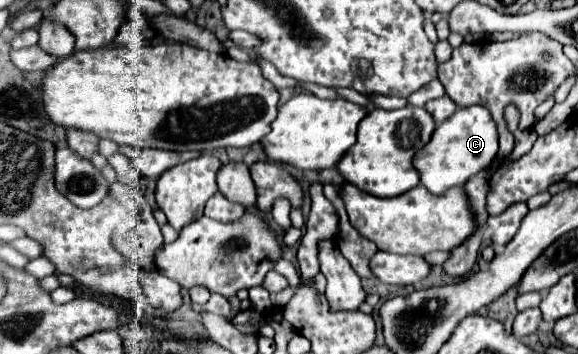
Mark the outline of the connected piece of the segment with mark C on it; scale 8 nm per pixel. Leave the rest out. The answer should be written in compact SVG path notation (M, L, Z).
M473 105L457 109L447 121L443 121L435 129L427 147L415 155L413 165L421 175L421 183L431 193L441 195L455 185L465 185L473 175L477 175L495 159L497 151L497 125L491 119L491 113L481 105Z

